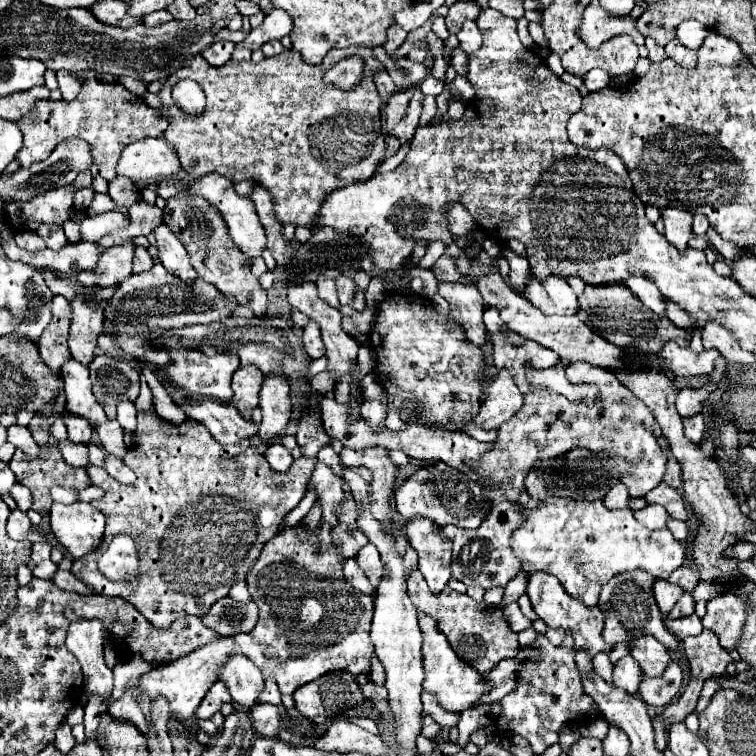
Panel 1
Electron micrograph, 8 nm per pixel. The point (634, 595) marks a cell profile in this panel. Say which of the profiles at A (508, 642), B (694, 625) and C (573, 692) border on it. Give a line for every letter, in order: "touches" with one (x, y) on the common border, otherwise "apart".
A: apart
B: touches (670, 632)
C: apart

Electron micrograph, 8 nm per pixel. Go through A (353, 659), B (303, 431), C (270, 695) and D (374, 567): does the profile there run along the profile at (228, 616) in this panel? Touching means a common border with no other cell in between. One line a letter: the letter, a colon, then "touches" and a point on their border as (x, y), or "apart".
A: touches (252, 628)
B: touches (212, 604)
C: apart
D: apart

